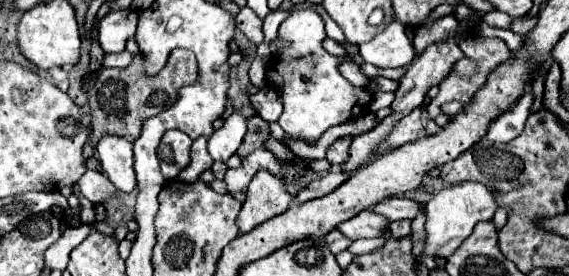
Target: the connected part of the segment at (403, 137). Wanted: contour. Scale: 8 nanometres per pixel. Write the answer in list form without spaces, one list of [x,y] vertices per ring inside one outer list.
[[[415,107],[407,117],[403,117],[397,125],[395,131],[379,145],[379,149],[395,149],[405,143],[413,143],[421,137],[423,133],[423,123],[421,123],[421,107]]]

